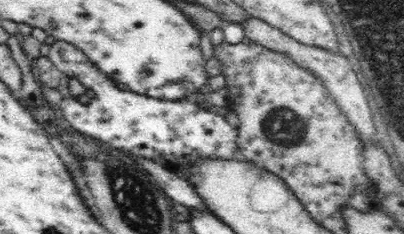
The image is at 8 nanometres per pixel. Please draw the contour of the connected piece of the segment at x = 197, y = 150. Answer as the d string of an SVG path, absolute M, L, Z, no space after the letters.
M57 40L54 44L51 44L47 57L64 76L76 79L96 94L94 100L88 106L80 104L77 98L71 96L62 98L56 107L58 113L81 133L108 142L112 148L125 149L125 152L135 154L136 157L156 161L156 163L162 164L166 169L181 177L187 174L187 163L195 159L234 158L236 156L236 134L238 134L238 130L232 128L232 121L226 122L222 116L208 112L208 110L202 110L202 108L198 108L196 103L190 101L168 102L144 94L136 92L132 94L128 90L120 90L120 87L116 86L112 78L101 72L92 61L87 59L82 50L68 42Z

